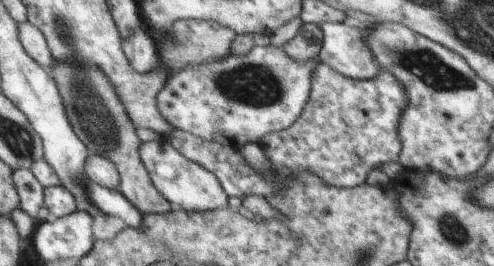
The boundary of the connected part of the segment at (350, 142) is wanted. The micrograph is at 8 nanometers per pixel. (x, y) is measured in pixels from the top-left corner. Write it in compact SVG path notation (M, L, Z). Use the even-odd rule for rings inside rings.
M317 60L312 72L311 90L305 108L292 125L262 138L260 146L273 164L273 170L282 172L292 167L316 175L324 184L332 187L357 187L365 182L370 169L384 162L398 162L401 139L397 126L401 114L405 113L407 97L403 84L390 73L380 71L373 79L355 81L338 74L337 71Z

